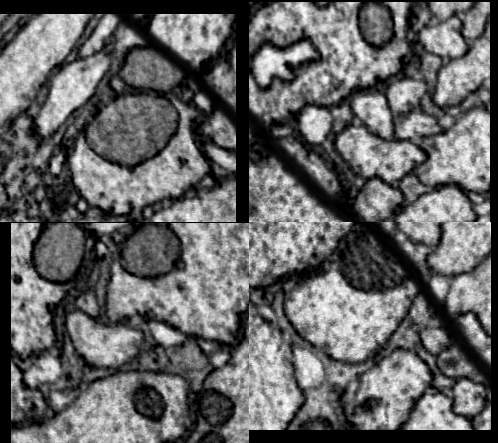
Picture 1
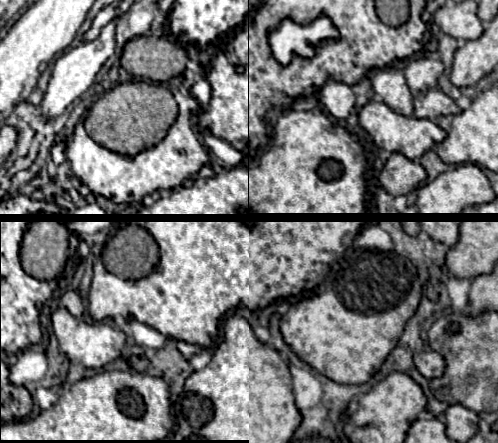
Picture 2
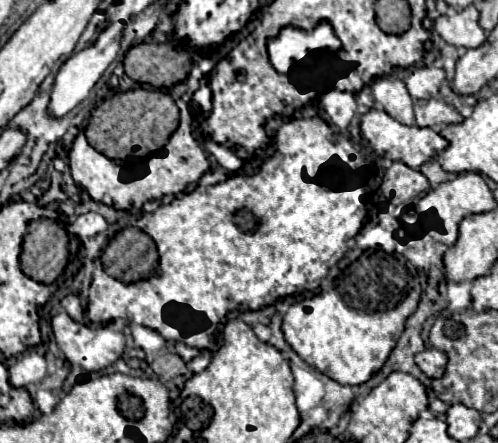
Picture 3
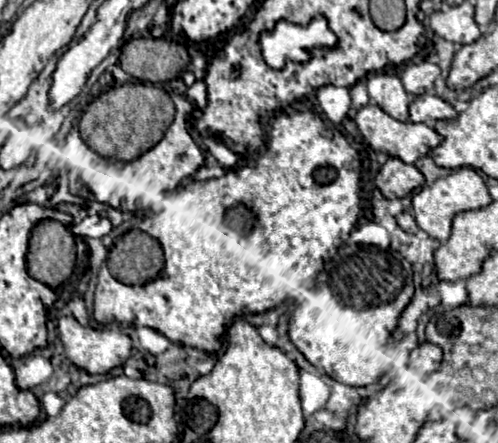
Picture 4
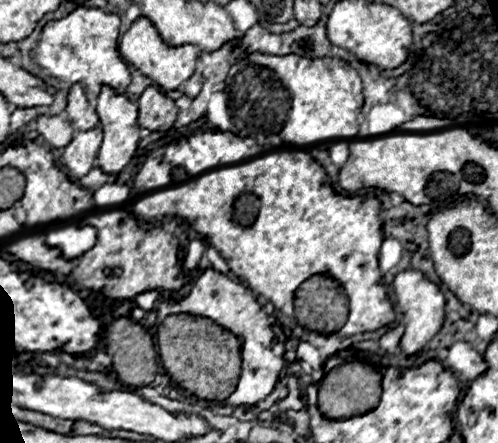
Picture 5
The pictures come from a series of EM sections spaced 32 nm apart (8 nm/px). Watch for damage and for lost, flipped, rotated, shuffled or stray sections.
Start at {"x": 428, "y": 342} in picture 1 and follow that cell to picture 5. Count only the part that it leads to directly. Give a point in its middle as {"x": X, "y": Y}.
{"x": 307, "y": 10}

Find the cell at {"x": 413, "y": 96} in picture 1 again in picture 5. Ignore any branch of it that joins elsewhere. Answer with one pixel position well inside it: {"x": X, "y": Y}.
{"x": 56, "y": 130}

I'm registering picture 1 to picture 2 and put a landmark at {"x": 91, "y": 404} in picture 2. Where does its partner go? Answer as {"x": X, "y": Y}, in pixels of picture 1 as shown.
{"x": 107, "y": 404}

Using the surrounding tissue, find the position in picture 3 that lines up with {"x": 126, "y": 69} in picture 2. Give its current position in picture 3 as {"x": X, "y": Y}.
{"x": 127, "y": 77}

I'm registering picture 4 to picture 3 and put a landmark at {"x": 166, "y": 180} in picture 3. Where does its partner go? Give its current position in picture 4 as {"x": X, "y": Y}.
{"x": 160, "y": 178}

